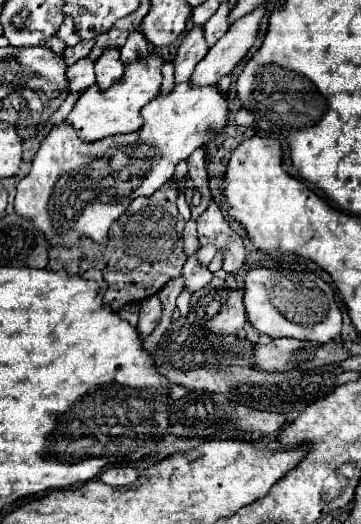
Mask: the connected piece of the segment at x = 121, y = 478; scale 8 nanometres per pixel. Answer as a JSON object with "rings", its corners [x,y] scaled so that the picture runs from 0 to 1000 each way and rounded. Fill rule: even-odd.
{"rings":[[[341,885],[341,889],[296,893],[274,912],[280,912],[280,920],[291,920],[302,927],[363,927],[385,912],[385,901],[380,901],[380,893]]]}

